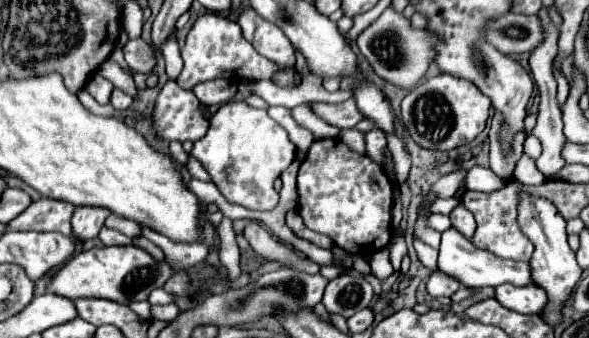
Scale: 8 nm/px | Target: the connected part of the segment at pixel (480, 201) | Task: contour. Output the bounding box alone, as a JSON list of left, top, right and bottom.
[462,181,534,261]

